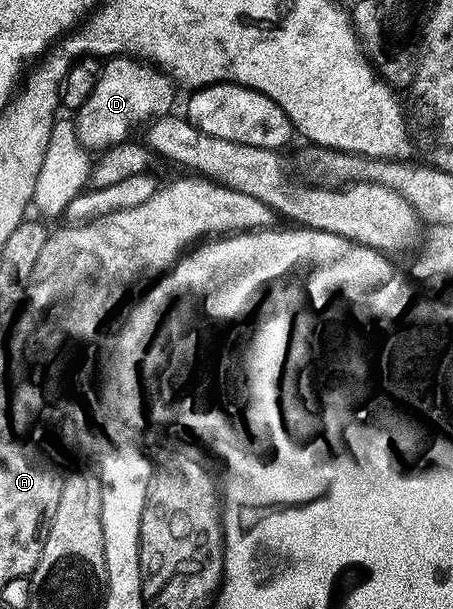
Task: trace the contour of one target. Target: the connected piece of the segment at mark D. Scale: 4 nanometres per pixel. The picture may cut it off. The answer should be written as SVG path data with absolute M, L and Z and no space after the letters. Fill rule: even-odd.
M115 56L104 64L93 96L76 114L80 143L91 153L103 153L126 142L133 128L174 112L175 90L171 76L152 64L132 56Z

